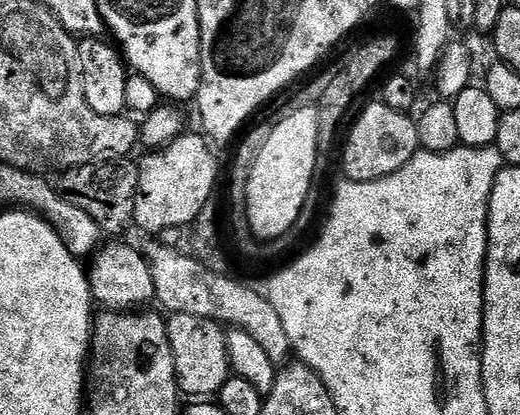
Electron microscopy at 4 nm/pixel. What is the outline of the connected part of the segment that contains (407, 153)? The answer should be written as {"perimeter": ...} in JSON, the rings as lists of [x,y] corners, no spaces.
{"perimeter":[[[381,102],[371,104],[355,120],[351,133],[347,136],[347,145],[343,148],[343,172],[348,181],[360,184],[361,182],[373,182],[401,170],[420,151],[419,125],[408,113],[398,112]]]}

